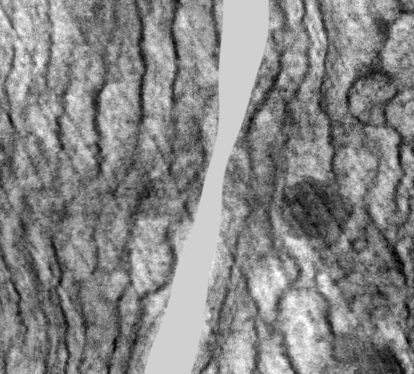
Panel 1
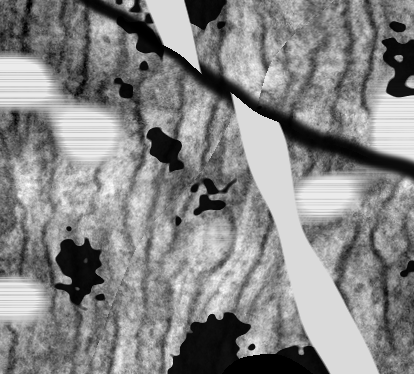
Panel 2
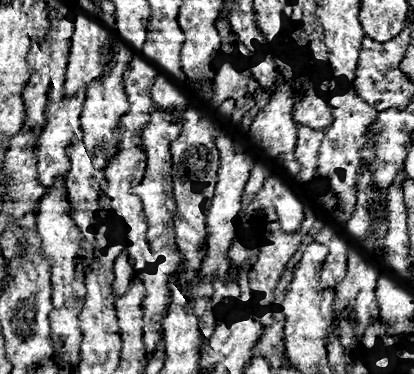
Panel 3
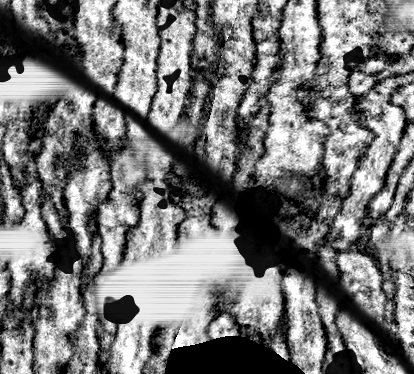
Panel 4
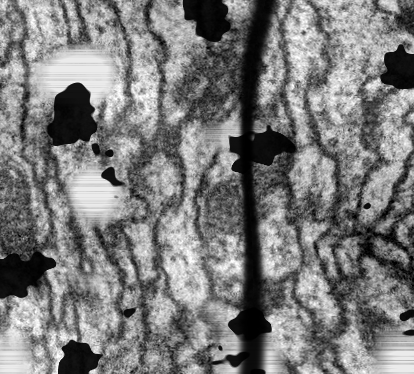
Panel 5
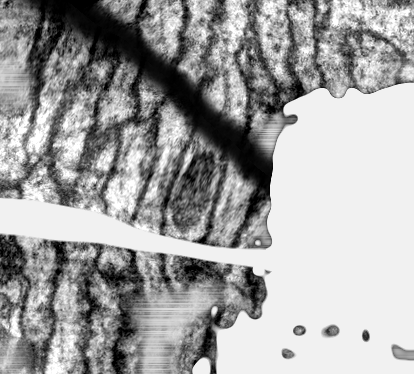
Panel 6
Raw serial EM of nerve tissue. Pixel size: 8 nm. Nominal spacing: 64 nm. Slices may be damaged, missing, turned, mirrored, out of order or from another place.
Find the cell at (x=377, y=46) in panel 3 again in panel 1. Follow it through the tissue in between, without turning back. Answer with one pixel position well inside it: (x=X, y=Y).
(x=402, y=64)

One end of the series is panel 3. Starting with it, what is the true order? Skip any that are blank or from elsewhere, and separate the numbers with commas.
3, 6, 2, 1, 4, 5

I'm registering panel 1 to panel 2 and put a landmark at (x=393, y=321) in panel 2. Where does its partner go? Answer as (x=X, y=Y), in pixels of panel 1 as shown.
(x=342, y=359)

